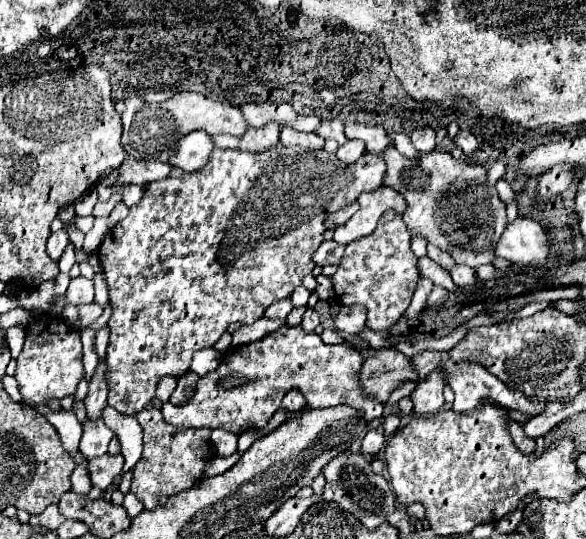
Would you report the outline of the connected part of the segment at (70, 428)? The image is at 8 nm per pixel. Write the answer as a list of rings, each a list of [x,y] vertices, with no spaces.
[[[38,407],[38,411],[56,427],[56,431],[58,431],[58,435],[62,439],[62,445],[70,453],[70,457],[78,465],[80,463],[86,463],[88,465],[86,457],[78,451],[78,443],[80,443],[80,437],[82,437],[82,425],[78,423],[76,415],[72,411],[62,411],[62,409],[58,413],[52,413],[48,407],[44,407],[44,409]]]

